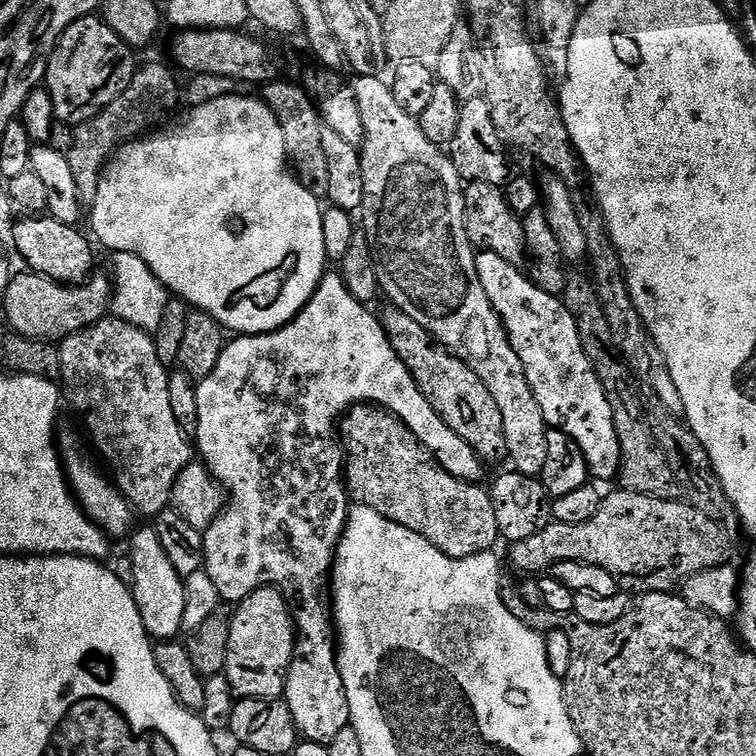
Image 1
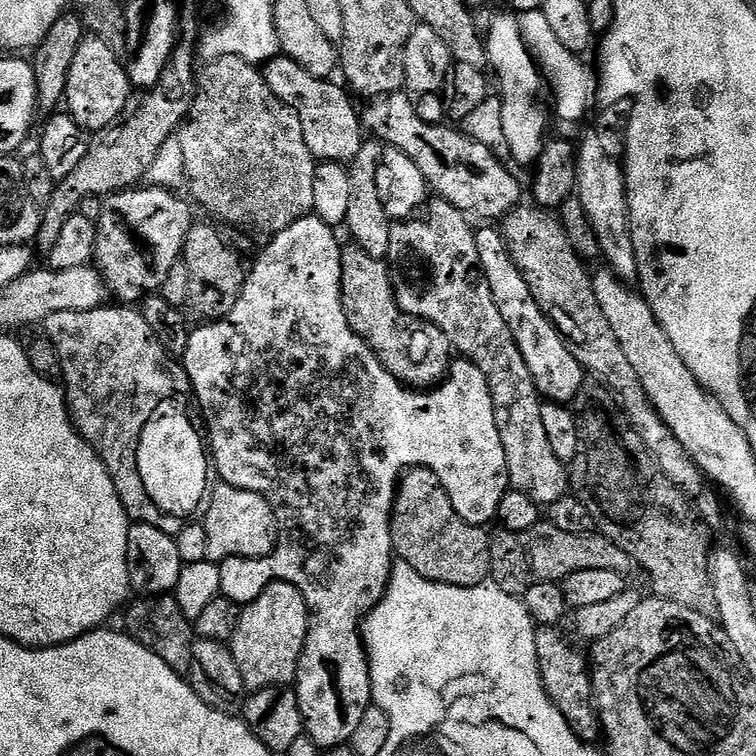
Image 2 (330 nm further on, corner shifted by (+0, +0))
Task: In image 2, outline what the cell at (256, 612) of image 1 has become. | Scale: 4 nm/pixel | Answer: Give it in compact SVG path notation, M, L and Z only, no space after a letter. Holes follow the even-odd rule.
M277 580L258 598L240 609L238 626L234 630L230 647L238 670L242 670L245 689L283 688L296 679L298 662L304 655L308 633L308 607L302 594L292 584Z

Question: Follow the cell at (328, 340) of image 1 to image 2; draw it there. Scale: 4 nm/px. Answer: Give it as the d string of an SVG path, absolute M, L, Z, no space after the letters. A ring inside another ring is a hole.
M315 214L303 216L298 222L286 226L286 230L275 233L275 235L269 239L272 241L265 246L264 253L257 258L256 265L254 265L253 268L251 265L250 271L247 273L244 281L244 289L238 298L238 302L234 306L234 310L230 310L230 314L222 320L204 322L199 326L193 327L188 333L188 345L186 346L186 350L182 357L184 369L192 383L195 403L198 405L199 411L200 408L204 411L204 420L208 423L208 432L206 428L206 436L210 441L210 460L214 465L215 475L217 472L217 474L220 475L217 477L219 477L221 481L230 482L235 488L241 488L247 492L258 494L268 503L268 505L270 505L270 507L272 507L272 511L276 514L276 530L278 535L276 538L276 546L273 548L271 554L268 556L260 556L256 560L251 560L250 558L230 558L229 560L219 561L220 595L230 598L235 604L243 606L249 604L254 598L258 598L258 594L262 594L262 590L266 590L271 584L275 584L277 580L292 584L302 594L302 598L308 607L308 633L306 634L306 642L304 643L304 655L301 656L300 661L298 662L294 687L296 690L296 697L298 698L298 706L302 710L304 731L322 750L347 745L352 739L354 729L358 727L358 721L361 720L362 714L366 714L369 704L372 703L372 679L368 673L368 654L364 651L362 621L364 617L371 612L373 606L384 596L384 592L388 589L388 580L392 576L394 567L394 553L392 550L392 508L396 504L396 485L400 483L401 476L403 476L405 471L410 468L429 468L431 472L438 474L438 478L442 482L446 494L456 505L456 513L458 513L467 524L474 524L477 526L487 525L487 520L490 520L490 522L496 520L498 506L502 502L502 498L505 494L510 491L508 471L506 470L506 450L502 450L502 438L498 434L498 426L496 425L496 419L494 418L494 402L492 401L492 395L490 394L490 386L486 382L486 374L482 374L482 370L478 370L478 366L474 366L469 360L456 358L453 359L452 367L448 369L446 379L431 390L413 390L401 384L399 380L394 379L392 375L384 369L382 362L378 362L378 358L370 350L370 346L366 346L366 342L362 342L362 338L358 338L358 334L354 334L350 322L346 322L346 314L344 313L344 307L342 306L342 298L340 297L340 287L342 286L342 258L340 257L340 254L342 251L342 244L339 244L339 242L336 241L336 235L337 233L334 229L326 222L319 220Z

